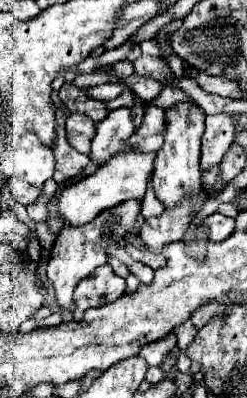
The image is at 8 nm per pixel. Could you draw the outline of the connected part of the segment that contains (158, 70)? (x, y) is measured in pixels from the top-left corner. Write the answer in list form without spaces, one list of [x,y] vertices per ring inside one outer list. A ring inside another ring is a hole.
[[[143,55],[143,57],[139,57],[139,59],[135,61],[135,73],[137,73],[137,75],[155,77],[155,79],[159,79],[163,85],[167,85],[167,79],[165,79],[165,77],[171,77],[171,75],[173,75],[165,59],[149,57],[149,55]]]

